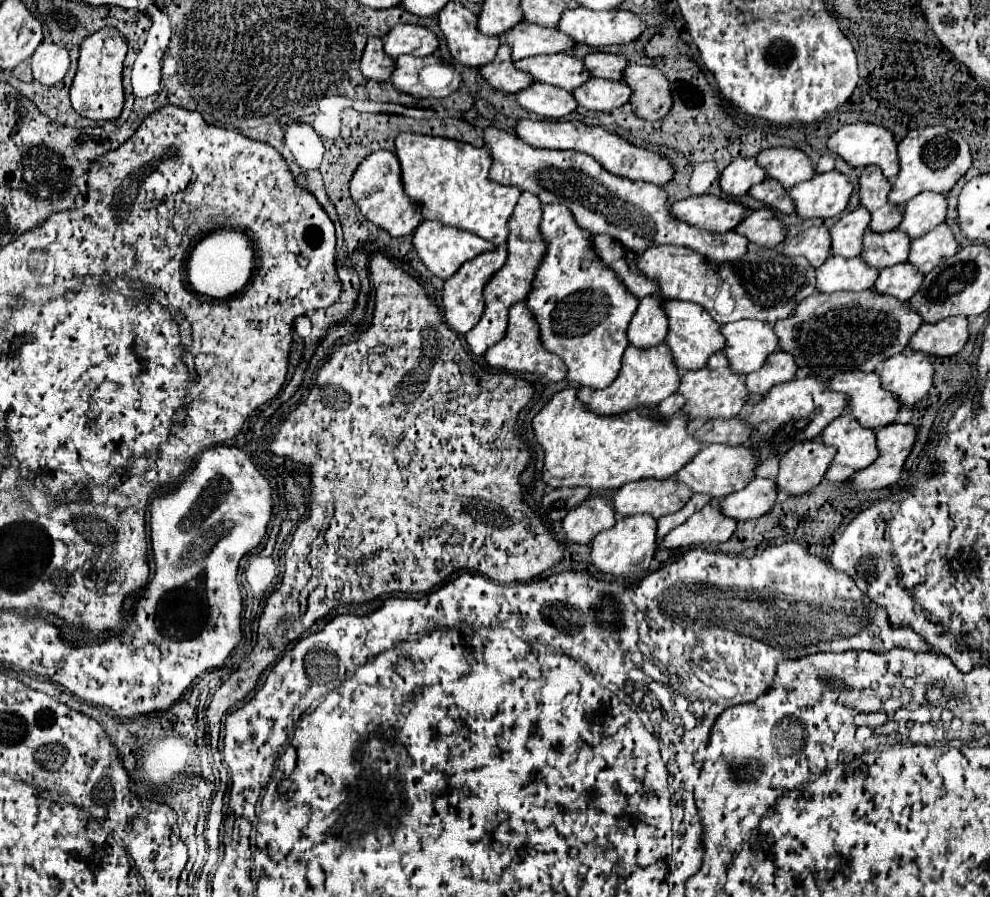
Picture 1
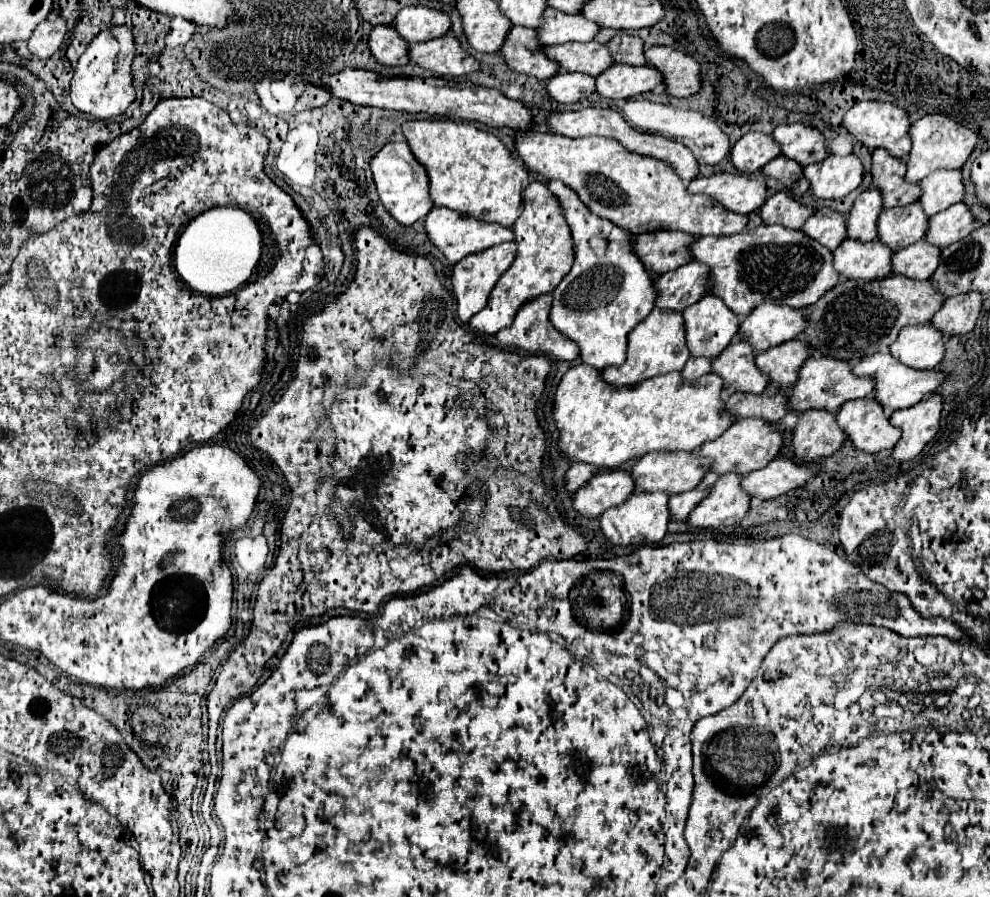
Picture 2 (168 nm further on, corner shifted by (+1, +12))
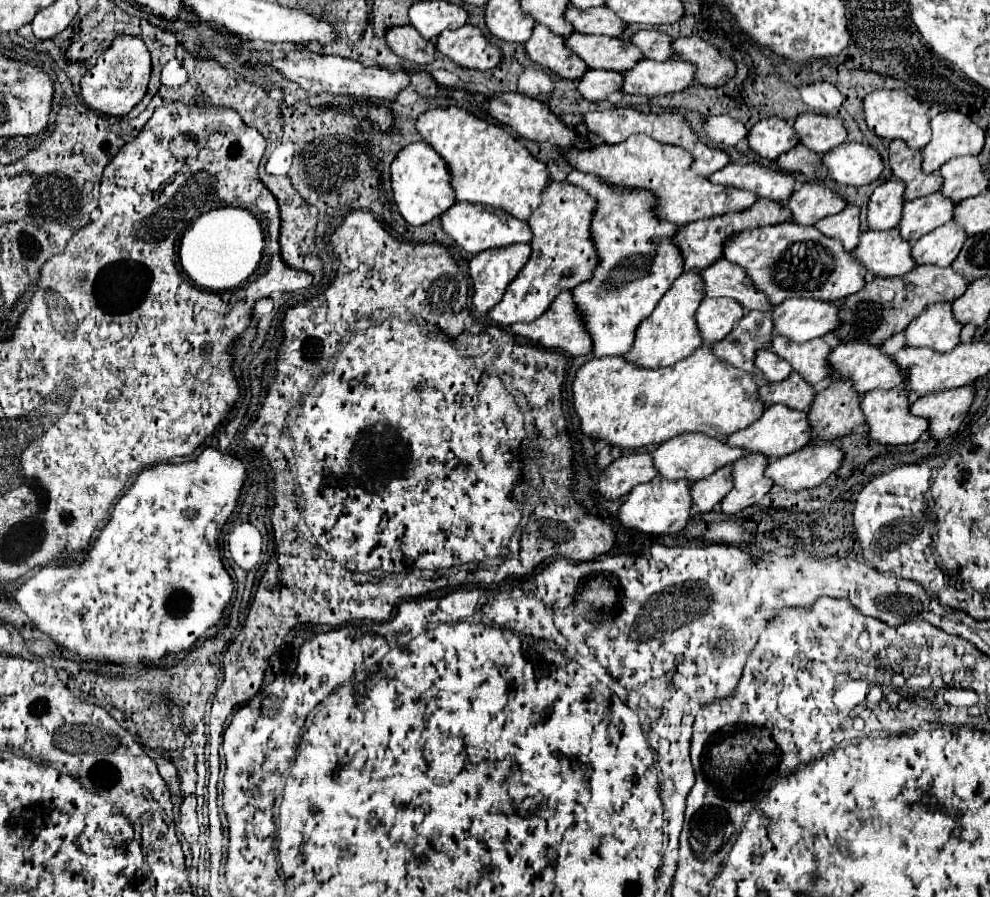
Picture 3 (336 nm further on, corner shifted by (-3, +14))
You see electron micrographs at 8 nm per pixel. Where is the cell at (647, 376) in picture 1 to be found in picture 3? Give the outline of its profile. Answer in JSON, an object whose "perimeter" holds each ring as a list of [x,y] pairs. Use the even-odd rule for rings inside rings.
{"perimeter":[[[684,272],[674,286],[664,294],[664,298],[658,302],[656,310],[652,312],[650,318],[646,318],[638,328],[636,328],[636,340],[632,350],[624,356],[628,362],[634,366],[654,370],[654,368],[664,368],[664,366],[674,366],[676,362],[688,358],[696,348],[702,346],[700,332],[696,328],[696,308],[702,302],[702,280],[696,272]]]}

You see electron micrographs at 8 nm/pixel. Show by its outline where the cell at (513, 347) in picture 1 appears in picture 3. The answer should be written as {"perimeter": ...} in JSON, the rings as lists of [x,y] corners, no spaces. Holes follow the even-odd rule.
{"perimeter":[[[566,290],[566,292],[560,292],[554,302],[550,304],[550,308],[538,318],[538,320],[532,320],[528,324],[512,324],[510,330],[520,336],[520,338],[526,338],[526,340],[532,340],[544,348],[554,348],[554,350],[560,350],[564,354],[570,354],[570,356],[586,356],[590,350],[592,350],[592,340],[590,336],[586,334],[584,326],[582,326],[582,320],[580,316],[576,314],[576,304],[572,300],[572,294]]]}

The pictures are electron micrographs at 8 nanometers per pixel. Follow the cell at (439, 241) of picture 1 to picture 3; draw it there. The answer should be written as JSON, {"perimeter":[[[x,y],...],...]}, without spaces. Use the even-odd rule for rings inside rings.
{"perimeter":[[[456,202],[440,216],[440,224],[442,224],[442,230],[470,254],[478,254],[488,248],[500,248],[500,246],[510,246],[516,242],[532,240],[532,232],[526,222],[512,218],[504,210],[494,210],[494,208],[480,206],[480,204],[468,204],[468,202],[458,204]]]}

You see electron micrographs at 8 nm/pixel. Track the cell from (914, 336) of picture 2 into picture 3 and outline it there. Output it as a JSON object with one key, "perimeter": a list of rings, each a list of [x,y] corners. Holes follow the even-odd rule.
{"perimeter":[[[930,304],[906,328],[906,346],[932,348],[934,352],[950,352],[958,346],[962,324],[952,316],[950,304]]]}

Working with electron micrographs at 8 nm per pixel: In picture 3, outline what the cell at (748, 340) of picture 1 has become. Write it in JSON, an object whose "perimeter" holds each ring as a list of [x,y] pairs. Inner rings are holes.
{"perimeter":[[[790,298],[772,310],[774,332],[794,342],[820,338],[838,326],[838,308],[832,302]]]}

